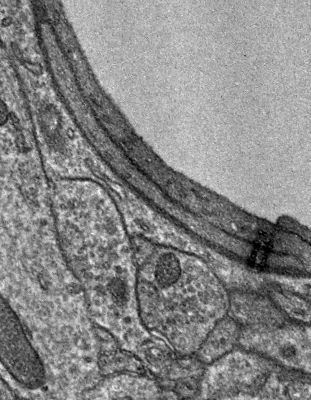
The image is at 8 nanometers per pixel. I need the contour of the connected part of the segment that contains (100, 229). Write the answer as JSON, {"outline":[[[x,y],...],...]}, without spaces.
{"outline":[[[58,179],[50,183],[50,201],[60,248],[69,268],[84,289],[91,321],[115,338],[119,350],[138,358],[148,375],[159,377],[179,356],[163,338],[148,330],[140,318],[136,293],[138,266],[133,259],[131,238],[113,199],[93,180]]]}

